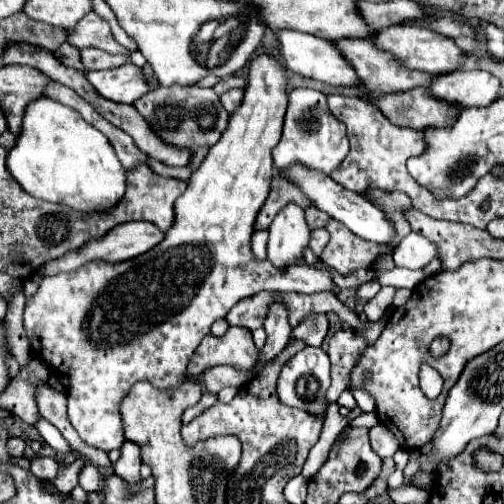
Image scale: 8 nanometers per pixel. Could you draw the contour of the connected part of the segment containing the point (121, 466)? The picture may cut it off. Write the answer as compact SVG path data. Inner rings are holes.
M125 441L121 445L121 457L119 461L113 465L115 473L129 483L139 483L139 469L141 469L141 447L137 447L137 443L133 441Z

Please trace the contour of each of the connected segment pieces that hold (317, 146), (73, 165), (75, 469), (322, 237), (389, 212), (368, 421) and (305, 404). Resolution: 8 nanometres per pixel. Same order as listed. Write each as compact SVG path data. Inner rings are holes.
M297 87L289 93L289 105L285 113L285 125L281 141L273 149L273 165L277 171L287 169L293 163L303 163L311 169L331 173L347 155L349 143L345 135L345 125L335 119L327 107L327 97L321 91Z
M37 97L27 105L15 147L7 155L7 169L29 195L51 203L63 203L83 213L113 207L125 193L125 169L121 167L107 137L89 127L77 111L53 101L51 97Z
M77 459L73 465L59 467L59 475L55 481L51 481L59 493L71 493L71 489L77 485L77 475L81 469L81 459Z
M315 229L315 231L311 233L311 239L309 239L309 249L315 253L315 257L319 257L319 255L323 253L323 249L325 249L327 241L329 241L329 235L325 233L325 229Z
M371 189L363 193L365 197L371 197L373 203L385 211L385 217L389 217L389 221L393 223L393 231L397 231L397 237L405 237L411 227L409 227L409 221L405 221L405 211L409 211L411 207L411 199L401 193L401 191L377 191L377 189Z
M361 413L361 415L357 415L355 419L349 421L351 427L357 427L357 425L361 425L361 427L373 427L377 423L379 423L379 419L377 419L375 413Z
M305 347L283 367L279 383L277 383L277 393L285 405L297 407L297 409L303 409L307 413L313 413L315 417L321 417L327 413L325 393L329 389L329 383L331 383L331 377L329 377L327 353L319 347Z

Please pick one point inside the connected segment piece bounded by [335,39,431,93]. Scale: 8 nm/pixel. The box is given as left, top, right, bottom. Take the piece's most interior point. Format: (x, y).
(378, 70)

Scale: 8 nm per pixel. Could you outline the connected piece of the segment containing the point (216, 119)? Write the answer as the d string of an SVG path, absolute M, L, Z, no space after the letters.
M159 87L155 91L139 97L133 107L145 117L153 133L167 145L181 149L199 149L211 147L219 141L221 133L227 129L229 113L221 105L219 97L213 89L201 87Z

